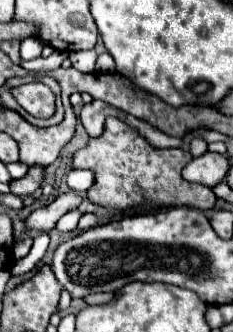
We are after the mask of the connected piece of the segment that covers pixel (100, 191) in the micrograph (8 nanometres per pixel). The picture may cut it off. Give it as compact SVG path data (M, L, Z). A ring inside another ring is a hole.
M116 117L106 119L106 129L100 137L88 141L84 149L74 155L76 169L92 169L96 173L96 183L88 189L88 199L106 209L126 209L136 203L154 201L168 207L190 205L196 209L210 211L216 203L216 195L210 187L188 183L182 179L182 167L192 159L188 151L182 149L156 149L138 131L128 127Z

